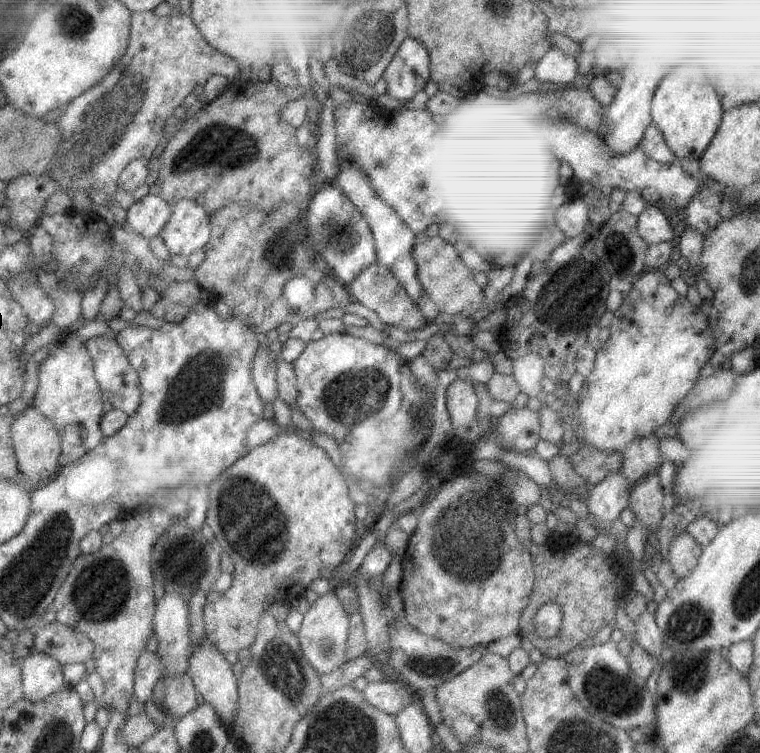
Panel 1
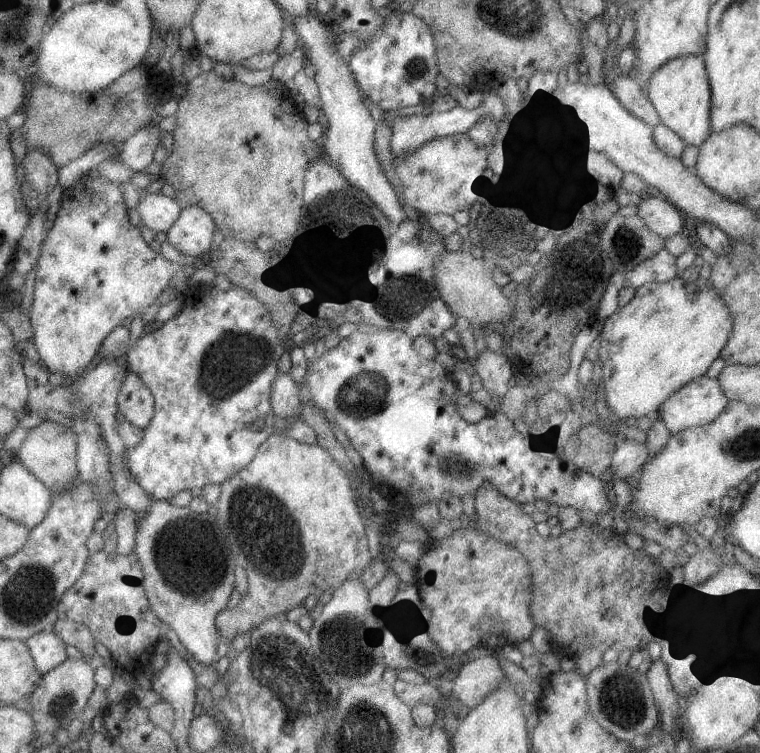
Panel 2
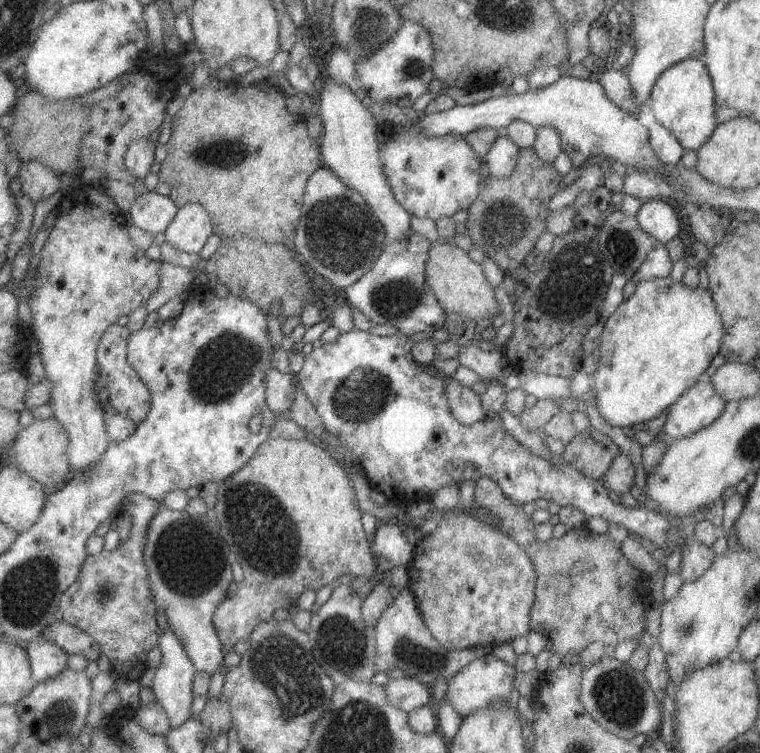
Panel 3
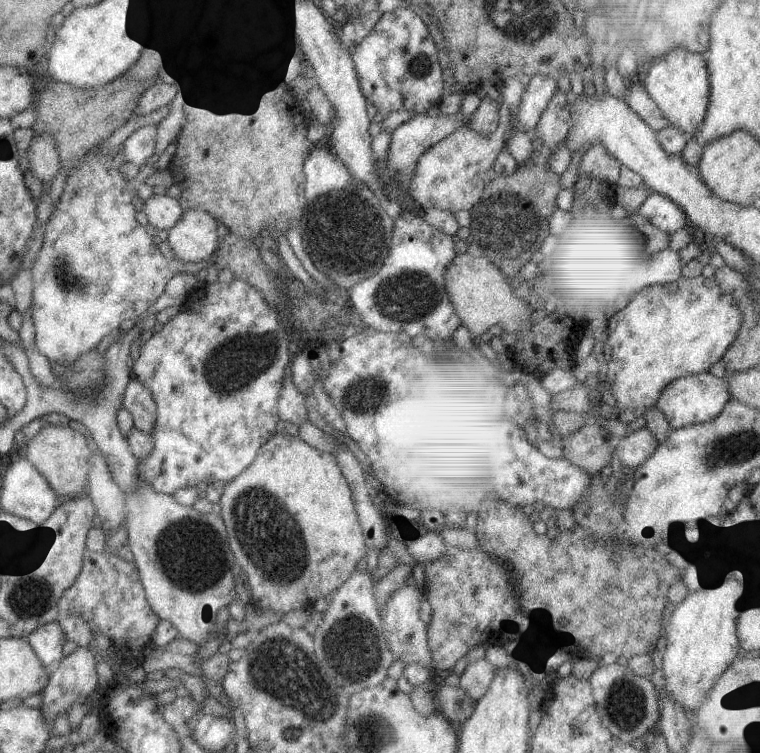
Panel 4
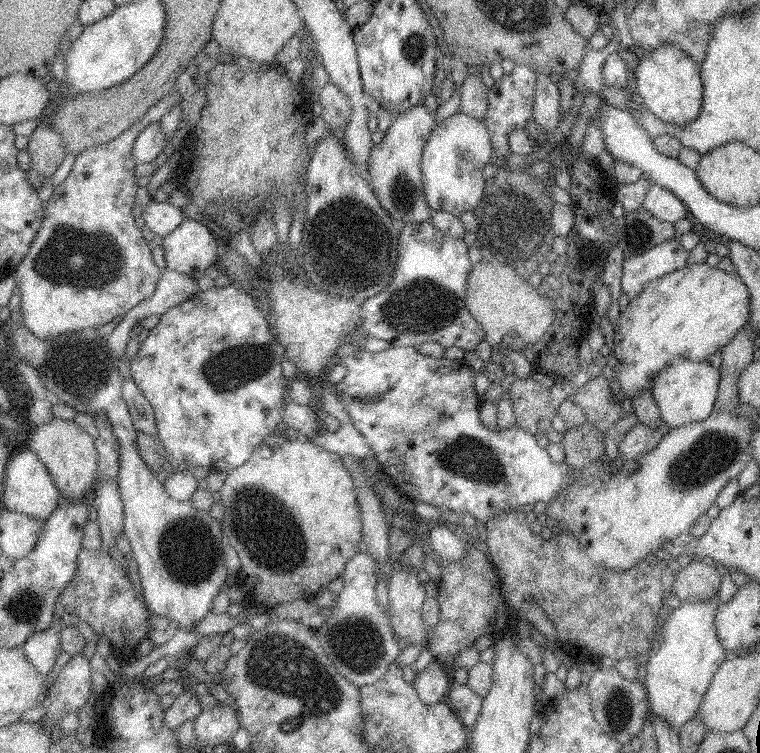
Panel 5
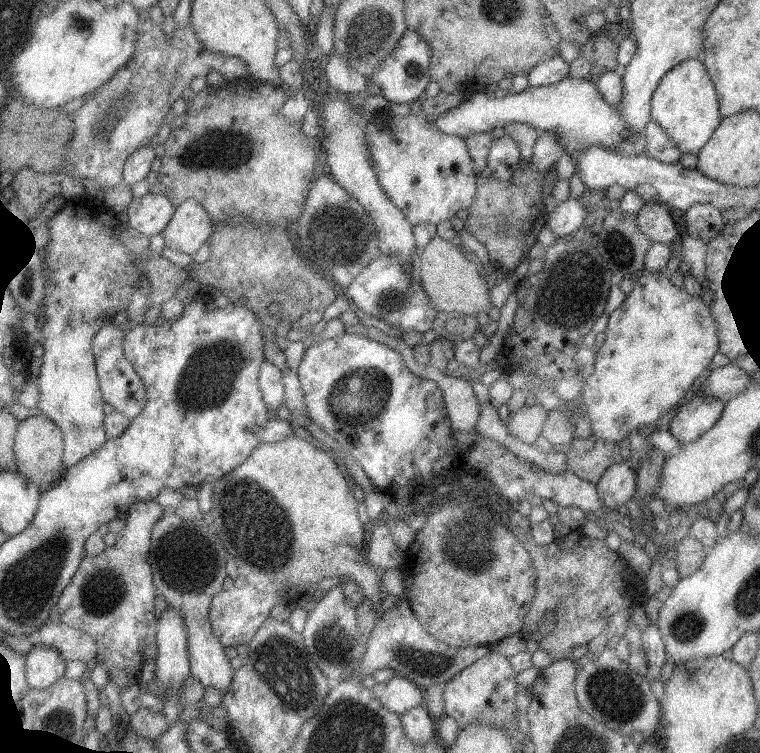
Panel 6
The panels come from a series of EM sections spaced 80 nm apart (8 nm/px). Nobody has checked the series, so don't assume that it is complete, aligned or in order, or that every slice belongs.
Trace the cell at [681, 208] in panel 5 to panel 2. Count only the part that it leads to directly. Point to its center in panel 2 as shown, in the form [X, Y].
[659, 215]

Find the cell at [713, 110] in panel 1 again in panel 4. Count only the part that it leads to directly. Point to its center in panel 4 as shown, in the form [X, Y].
[678, 83]

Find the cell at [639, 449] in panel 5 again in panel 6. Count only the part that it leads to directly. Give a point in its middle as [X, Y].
[617, 486]

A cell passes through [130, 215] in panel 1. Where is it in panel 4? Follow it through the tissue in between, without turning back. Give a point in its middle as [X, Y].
[164, 213]

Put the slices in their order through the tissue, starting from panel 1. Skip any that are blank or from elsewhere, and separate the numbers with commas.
1, 6, 3, 2, 4, 5

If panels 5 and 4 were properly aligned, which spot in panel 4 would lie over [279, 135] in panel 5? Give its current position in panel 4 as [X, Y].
[271, 134]

